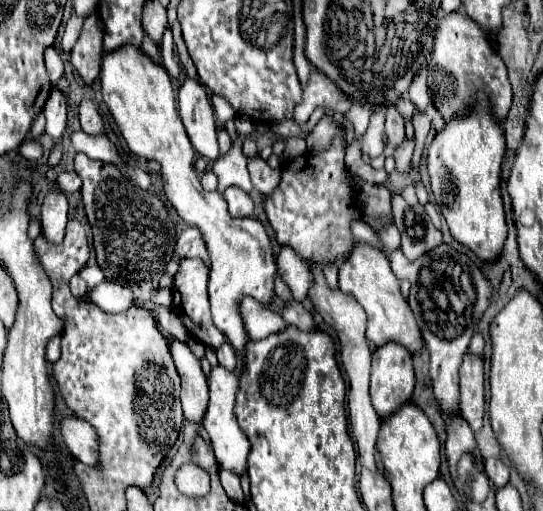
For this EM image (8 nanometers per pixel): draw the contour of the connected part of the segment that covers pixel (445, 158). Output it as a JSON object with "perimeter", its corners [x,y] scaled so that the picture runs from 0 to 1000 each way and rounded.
{"perimeter":[[[878,204],[864,231],[838,231],[801,266],[790,286],[786,329],[794,344],[794,372],[805,387],[831,462],[860,481],[886,509],[912,509],[926,493],[934,466],[934,438],[923,391],[923,317],[930,301],[930,266],[919,243],[901,231],[901,207]]]}

